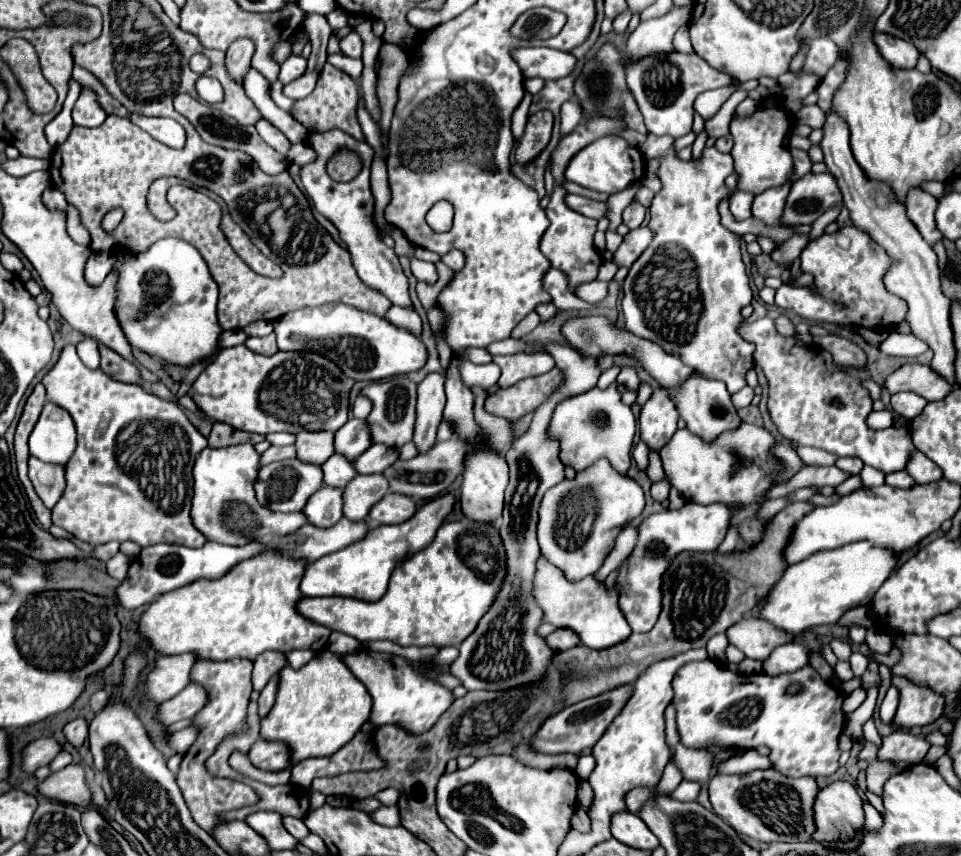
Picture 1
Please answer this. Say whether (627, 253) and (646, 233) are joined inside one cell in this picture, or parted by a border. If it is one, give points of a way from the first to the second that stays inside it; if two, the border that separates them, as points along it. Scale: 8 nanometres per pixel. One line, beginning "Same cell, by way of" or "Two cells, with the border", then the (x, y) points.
Same cell, by way of (626, 252)

